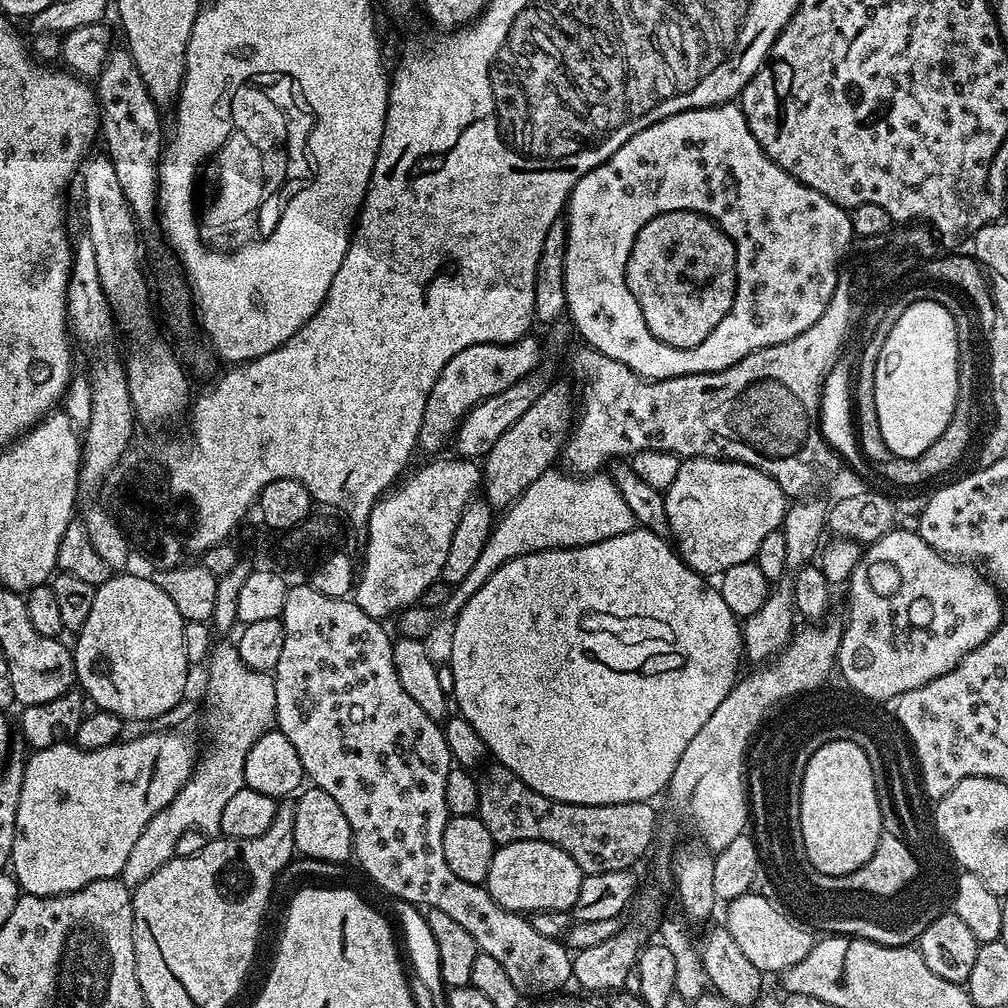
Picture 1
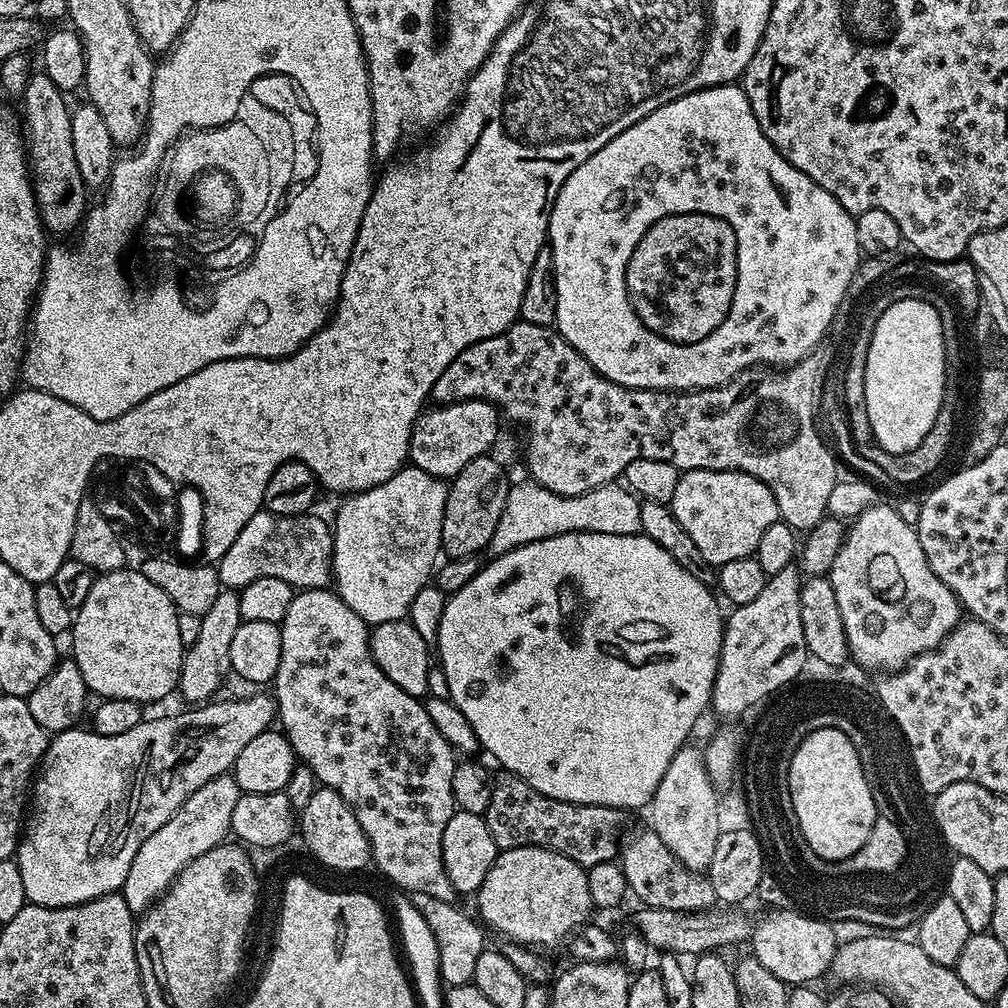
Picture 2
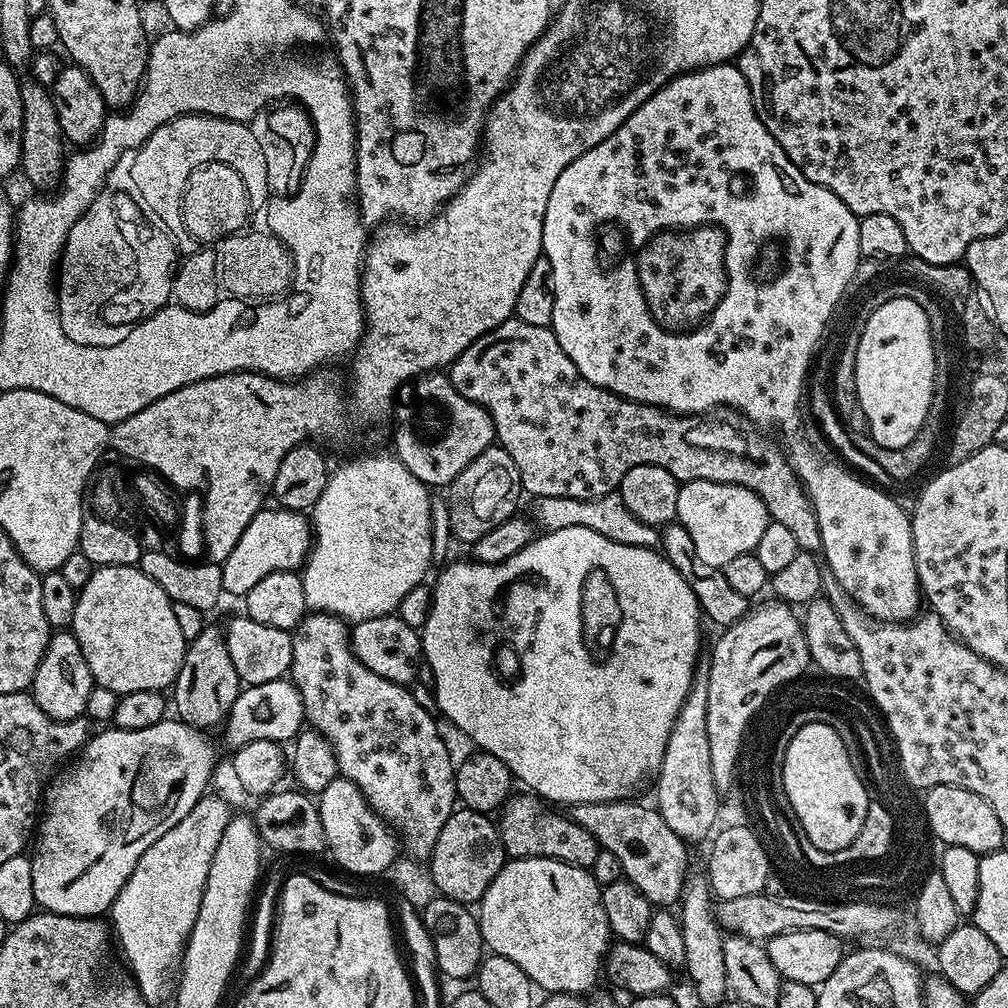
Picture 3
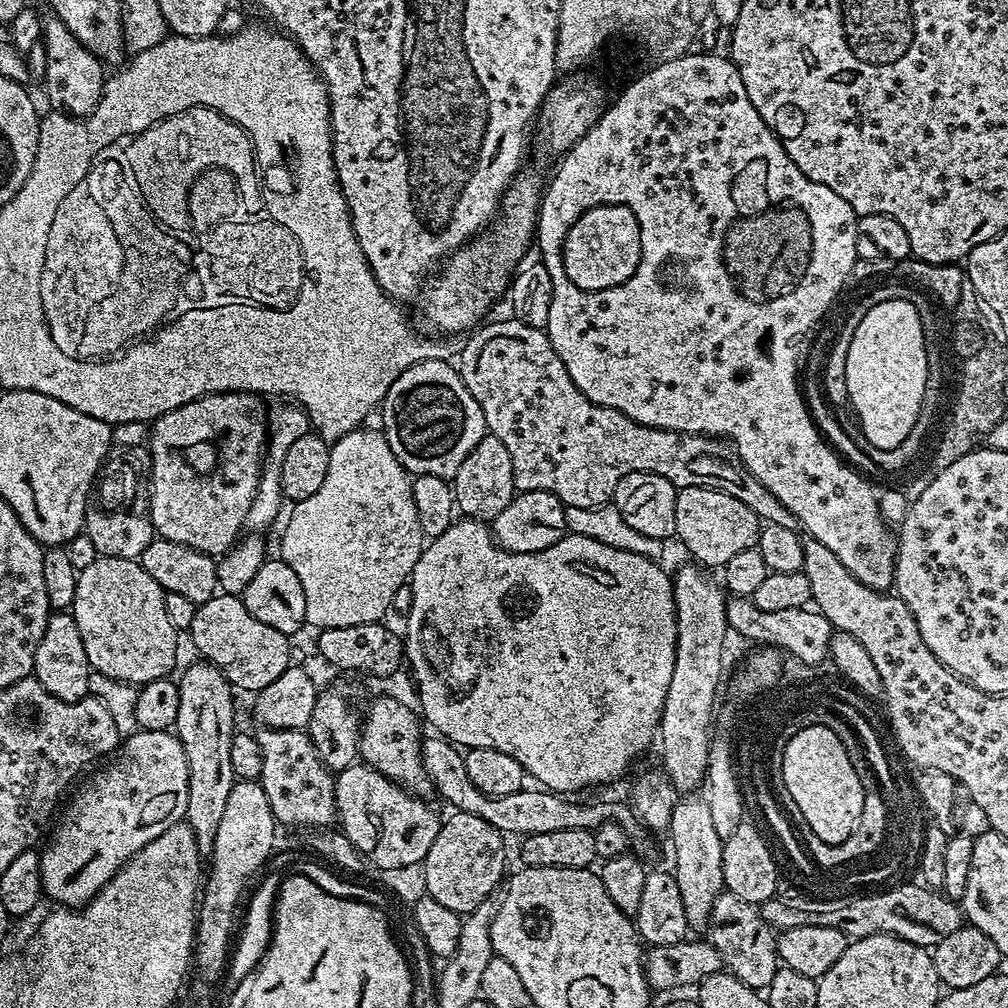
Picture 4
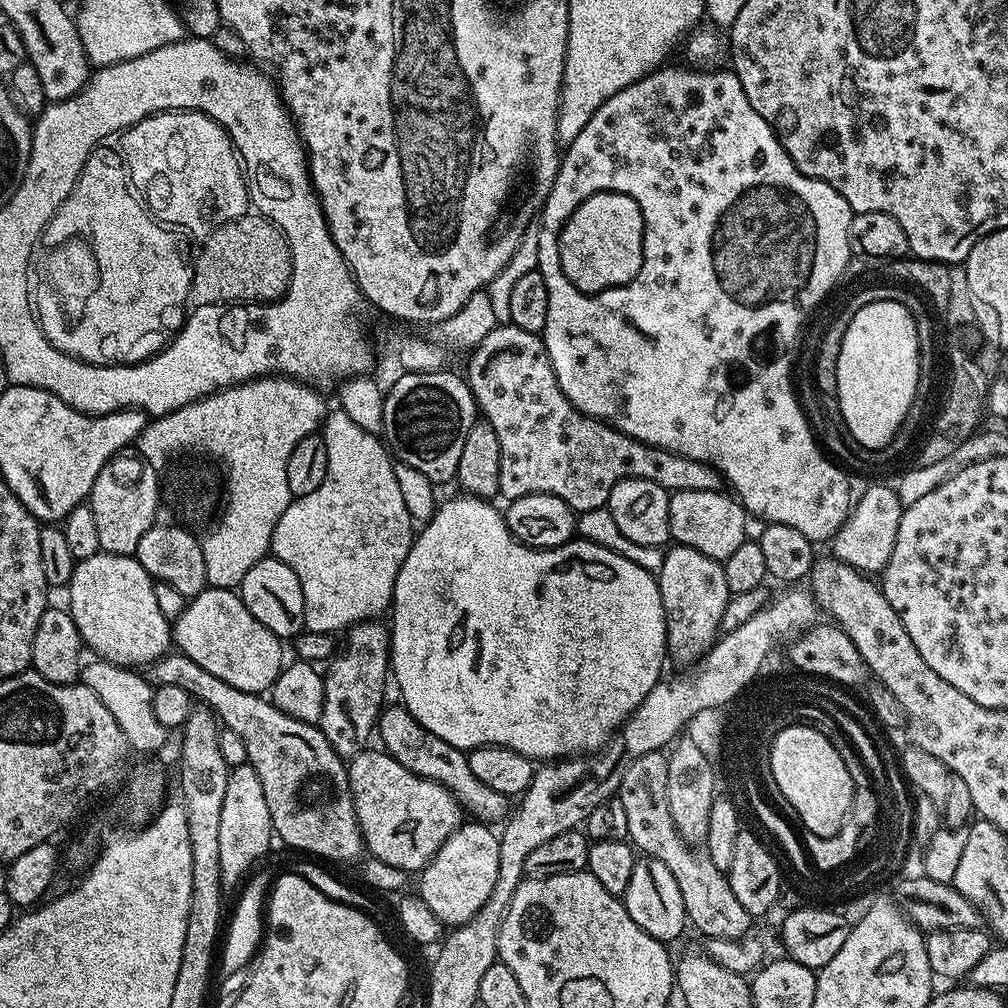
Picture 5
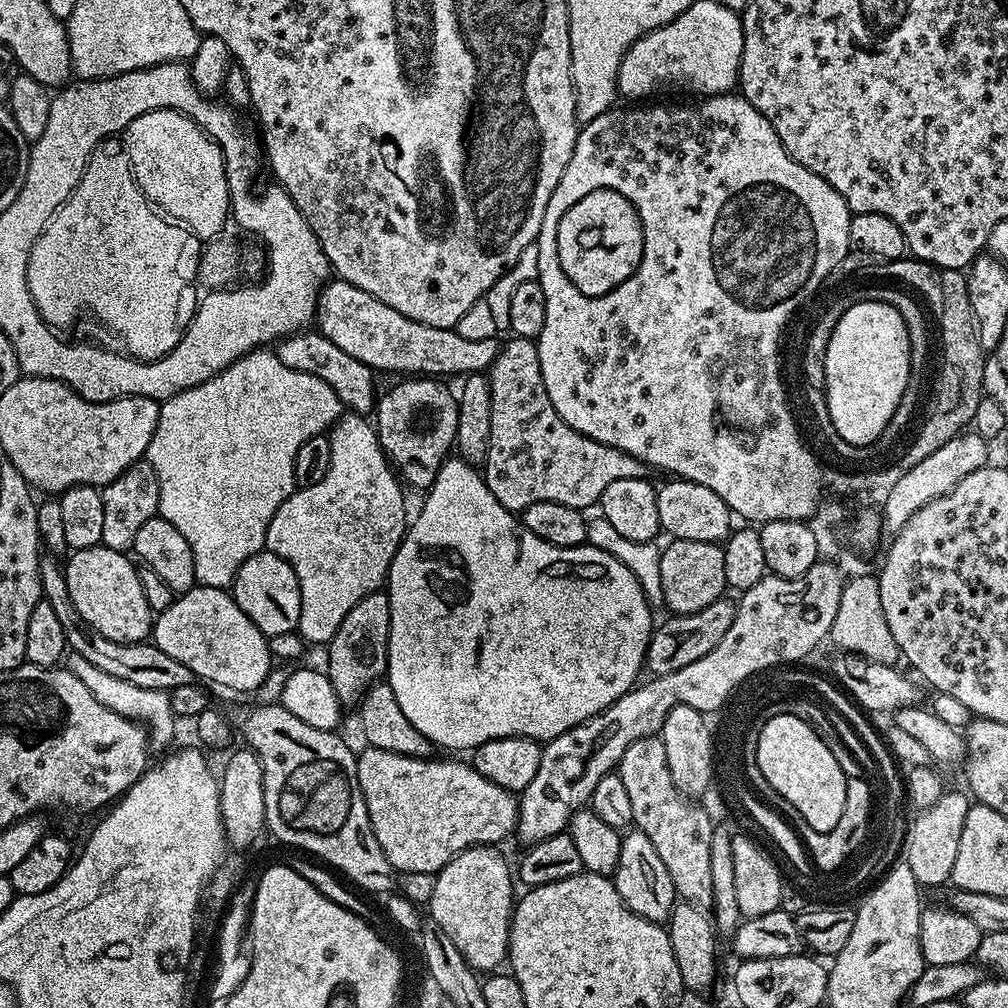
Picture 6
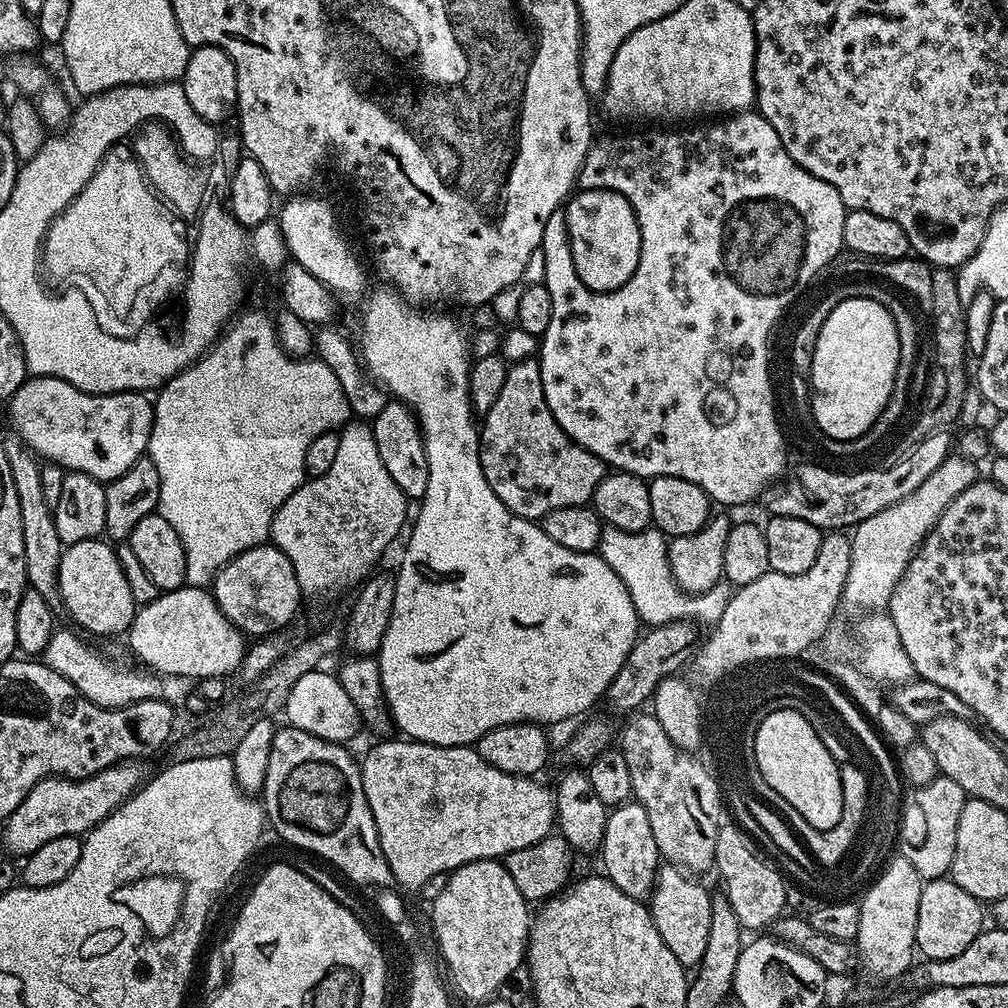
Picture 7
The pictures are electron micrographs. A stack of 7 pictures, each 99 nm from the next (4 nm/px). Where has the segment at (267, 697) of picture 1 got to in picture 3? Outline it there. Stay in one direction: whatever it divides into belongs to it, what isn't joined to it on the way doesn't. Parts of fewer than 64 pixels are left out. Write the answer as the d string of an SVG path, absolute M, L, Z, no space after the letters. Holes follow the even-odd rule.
M212 795L203 796L174 830L166 830L150 850L140 855L134 874L130 874L110 909L115 947L124 955L127 971L152 1006L167 992L169 995L168 979L171 976L173 979L181 963L184 946L198 918L210 862L214 862L214 850L218 850L222 830L226 830L234 815L222 797Z

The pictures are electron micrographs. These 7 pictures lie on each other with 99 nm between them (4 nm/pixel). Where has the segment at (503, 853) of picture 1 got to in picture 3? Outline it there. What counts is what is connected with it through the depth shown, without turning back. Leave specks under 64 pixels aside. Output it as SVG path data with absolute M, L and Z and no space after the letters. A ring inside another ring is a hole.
M549 856L505 859L498 874L494 874L494 882L486 886L486 894L482 894L478 901L478 919L484 947L491 955L510 958L510 962L522 966L541 993L591 993L597 987L596 979L602 976L605 953L614 940L610 922L606 922L606 910L602 910L601 891L602 886L591 871L579 868L576 864L567 864Z

